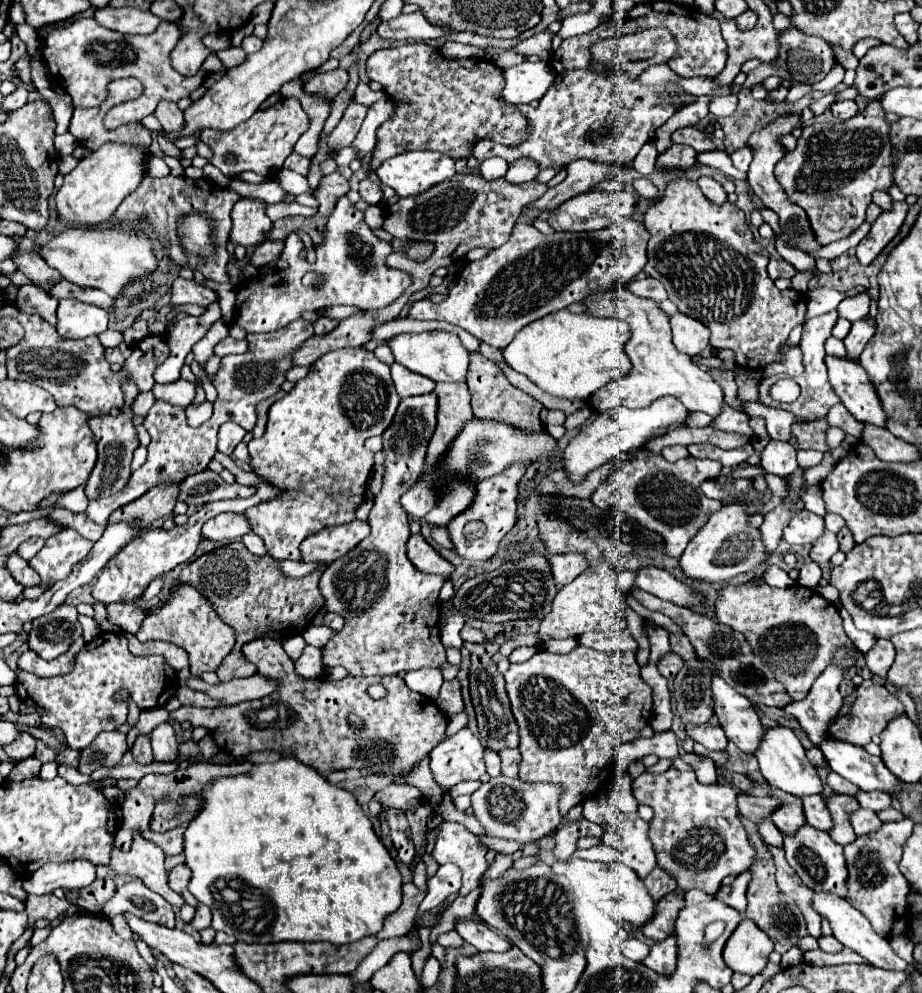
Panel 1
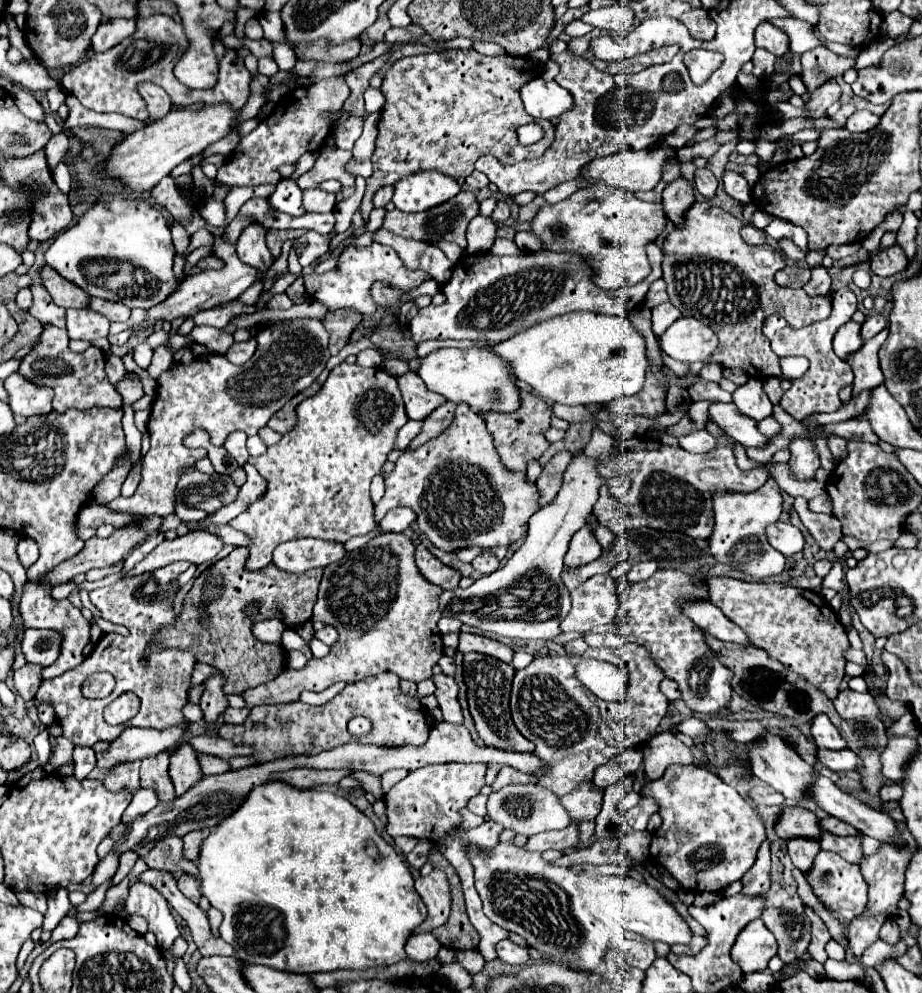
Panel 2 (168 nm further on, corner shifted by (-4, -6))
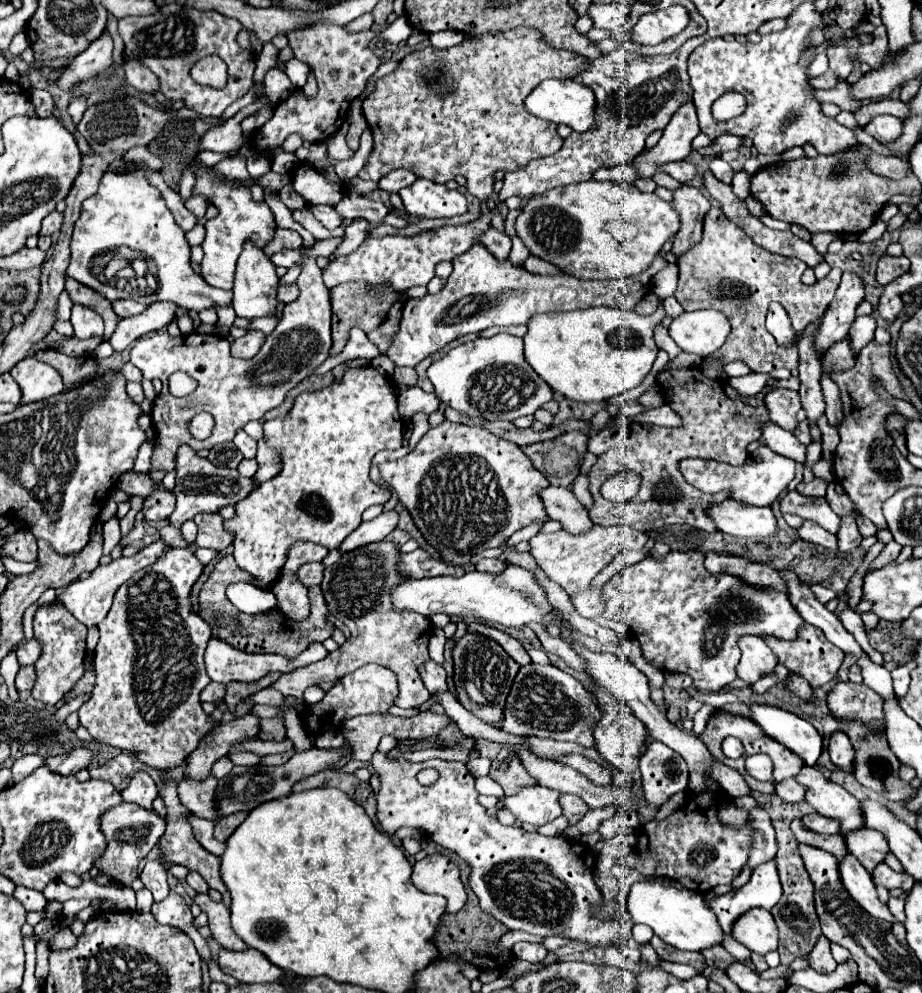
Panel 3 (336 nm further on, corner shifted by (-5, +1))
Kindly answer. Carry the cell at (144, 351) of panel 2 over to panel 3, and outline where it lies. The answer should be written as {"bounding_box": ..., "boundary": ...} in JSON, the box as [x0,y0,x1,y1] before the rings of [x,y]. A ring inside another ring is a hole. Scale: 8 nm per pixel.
{"bounding_box":[130,248,332,470],"boundary":[[[306,248],[284,250],[270,256],[275,266],[287,269],[294,266],[294,262],[298,260],[304,262],[296,282],[300,288],[300,296],[292,304],[284,306],[284,318],[278,322],[276,330],[270,336],[266,336],[264,346],[252,360],[232,358],[230,342],[216,334],[192,332],[188,336],[172,338],[166,330],[158,330],[134,342],[130,350],[130,362],[140,368],[144,378],[158,378],[162,382],[162,392],[156,396],[152,408],[152,428],[158,434],[158,446],[152,456],[152,470],[174,470],[174,456],[180,444],[188,444],[194,450],[200,450],[212,448],[220,442],[230,442],[238,428],[244,428],[250,420],[260,420],[268,410],[280,406],[284,402],[286,392],[292,390],[306,376],[310,376],[312,370],[328,358],[332,346],[330,290],[324,286],[322,270],[318,268],[316,260],[302,256],[304,250]],[[178,370],[198,380],[198,388],[190,396],[174,398],[168,392],[168,378]],[[198,412],[208,412],[214,418],[212,434],[206,440],[192,438],[188,430],[188,422]]]}

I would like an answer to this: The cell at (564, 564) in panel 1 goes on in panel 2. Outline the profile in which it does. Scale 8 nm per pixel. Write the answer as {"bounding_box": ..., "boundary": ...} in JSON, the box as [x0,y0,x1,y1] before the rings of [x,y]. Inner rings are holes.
{"bounding_box":[565,527,601,571],"boundary":[[[583,527],[581,531],[577,531],[569,543],[569,551],[565,555],[565,569],[573,571],[575,567],[587,565],[591,561],[595,561],[601,555],[601,547],[597,543],[597,539],[593,537],[593,533]]]}

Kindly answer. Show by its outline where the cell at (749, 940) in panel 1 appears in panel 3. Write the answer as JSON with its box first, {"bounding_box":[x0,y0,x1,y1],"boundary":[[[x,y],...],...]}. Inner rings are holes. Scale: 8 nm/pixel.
{"bounding_box":[732,908,778,954],"boundary":[[[750,908],[732,926],[732,936],[756,954],[766,954],[778,948],[778,928],[770,910]]]}

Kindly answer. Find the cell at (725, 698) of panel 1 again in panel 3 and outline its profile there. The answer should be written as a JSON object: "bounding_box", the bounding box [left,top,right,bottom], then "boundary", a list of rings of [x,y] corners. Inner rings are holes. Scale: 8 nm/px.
{"bounding_box":[796,766,864,836],"boundary":[[[804,766],[798,772],[796,780],[806,786],[806,802],[818,814],[840,820],[840,836],[864,828],[864,816],[860,816],[860,802],[842,786],[826,780],[818,766]]]}

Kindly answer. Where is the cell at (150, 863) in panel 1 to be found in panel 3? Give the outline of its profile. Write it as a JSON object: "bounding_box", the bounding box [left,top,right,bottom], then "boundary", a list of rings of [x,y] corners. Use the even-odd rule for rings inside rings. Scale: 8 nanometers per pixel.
{"bounding_box":[194,894,248,950],"boundary":[[[198,894],[198,898],[194,898],[194,902],[202,908],[202,912],[208,912],[208,926],[216,938],[216,942],[222,948],[228,950],[246,950],[248,946],[244,944],[244,940],[240,940],[240,936],[236,936],[236,932],[232,932],[230,926],[230,912],[224,906],[224,902],[214,902],[208,894]]]}

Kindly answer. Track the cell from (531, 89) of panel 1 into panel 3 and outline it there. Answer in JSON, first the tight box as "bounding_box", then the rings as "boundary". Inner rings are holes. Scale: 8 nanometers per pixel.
{"bounding_box":[526,80,596,132],"boundary":[[[544,80],[538,88],[526,98],[526,108],[530,114],[554,122],[566,124],[576,132],[586,132],[594,126],[594,112],[596,112],[596,96],[590,88],[574,82],[574,80]]]}

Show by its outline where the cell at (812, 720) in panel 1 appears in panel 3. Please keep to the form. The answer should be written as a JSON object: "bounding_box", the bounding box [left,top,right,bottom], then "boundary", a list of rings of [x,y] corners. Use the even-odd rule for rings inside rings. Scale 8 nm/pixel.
{"bounding_box":[828,732,854,774],"boundary":[[[836,732],[830,736],[830,744],[828,744],[828,752],[830,752],[830,762],[840,768],[846,774],[854,774],[854,746],[850,744],[848,736],[844,732]]]}

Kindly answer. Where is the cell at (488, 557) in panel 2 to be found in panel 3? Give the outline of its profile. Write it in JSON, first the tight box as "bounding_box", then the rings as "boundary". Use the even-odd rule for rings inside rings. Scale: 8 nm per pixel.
{"bounding_box":[476,558,506,574],"boundary":[[[484,558],[476,564],[476,570],[490,572],[490,574],[500,574],[500,572],[504,572],[504,568],[506,568],[506,562],[498,560],[498,558]]]}

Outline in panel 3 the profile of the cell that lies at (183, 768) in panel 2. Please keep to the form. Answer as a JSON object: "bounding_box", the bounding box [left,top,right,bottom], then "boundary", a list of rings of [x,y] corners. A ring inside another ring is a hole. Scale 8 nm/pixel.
{"bounding_box":[178,776,222,822],"boundary":[[[208,776],[204,782],[182,780],[178,786],[180,802],[198,818],[206,818],[218,822],[222,816],[216,812],[216,778]]]}

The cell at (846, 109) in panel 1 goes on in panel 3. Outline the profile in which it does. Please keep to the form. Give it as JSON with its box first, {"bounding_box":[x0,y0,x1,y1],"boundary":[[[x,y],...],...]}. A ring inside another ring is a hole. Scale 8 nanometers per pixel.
{"bounding_box":[864,116,902,144],"boundary":[[[876,116],[870,124],[864,126],[864,130],[874,136],[878,142],[882,144],[890,144],[892,140],[900,138],[902,132],[902,120],[894,118],[894,116]]]}

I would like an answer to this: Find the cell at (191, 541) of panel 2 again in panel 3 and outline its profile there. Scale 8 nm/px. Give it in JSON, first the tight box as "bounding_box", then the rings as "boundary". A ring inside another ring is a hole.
{"bounding_box":[56,540,170,628],"boundary":[[[162,540],[146,546],[142,552],[138,552],[136,556],[130,556],[130,558],[118,558],[118,560],[112,560],[110,564],[104,564],[104,566],[98,566],[94,572],[90,572],[90,576],[86,580],[74,580],[72,584],[68,584],[62,592],[58,592],[56,596],[56,604],[62,604],[74,618],[78,618],[84,626],[92,628],[92,626],[98,626],[110,606],[112,606],[112,598],[116,594],[116,590],[134,574],[138,572],[140,568],[146,568],[152,564],[152,560],[156,560],[164,550],[168,550],[170,546],[166,546]]]}

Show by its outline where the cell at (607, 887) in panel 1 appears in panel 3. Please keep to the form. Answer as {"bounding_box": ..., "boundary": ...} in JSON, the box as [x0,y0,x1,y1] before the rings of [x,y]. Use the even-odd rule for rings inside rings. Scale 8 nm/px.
{"bounding_box":[628,880,724,952],"boundary":[[[642,880],[634,884],[628,896],[628,910],[634,922],[650,926],[666,944],[672,944],[678,950],[700,952],[712,946],[720,946],[724,942],[724,930],[720,928],[712,908],[704,904],[702,894],[678,888],[668,880],[656,880],[656,882]]]}

